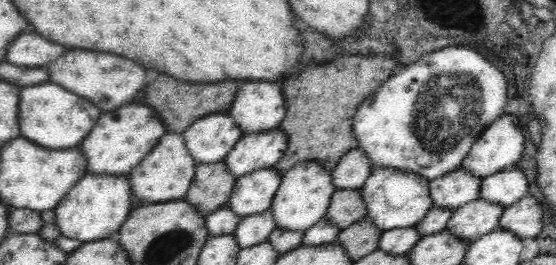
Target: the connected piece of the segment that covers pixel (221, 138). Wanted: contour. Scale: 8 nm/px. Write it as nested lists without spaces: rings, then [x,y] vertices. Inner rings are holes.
[[[228,113],[197,119],[183,133],[187,151],[197,165],[224,160],[242,136],[242,130],[232,122]]]

